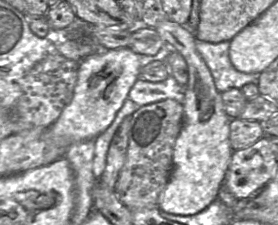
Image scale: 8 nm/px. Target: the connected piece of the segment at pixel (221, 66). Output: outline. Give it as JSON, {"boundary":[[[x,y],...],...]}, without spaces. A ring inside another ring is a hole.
{"boundary":[[[230,41],[196,42],[196,51],[206,63],[214,85],[221,94],[231,88],[241,89],[248,83],[257,84],[260,73],[243,73],[234,68],[229,58]]]}

